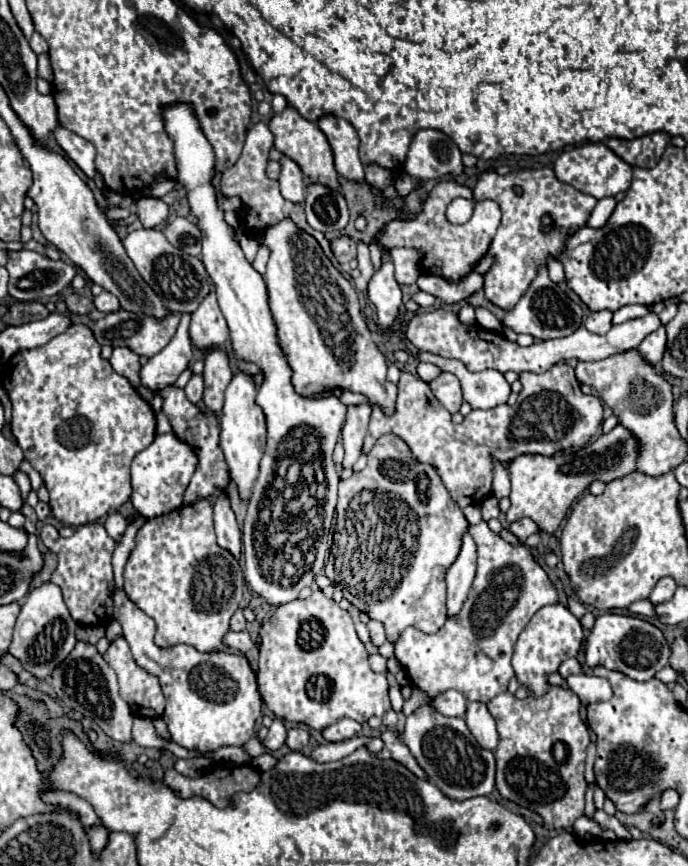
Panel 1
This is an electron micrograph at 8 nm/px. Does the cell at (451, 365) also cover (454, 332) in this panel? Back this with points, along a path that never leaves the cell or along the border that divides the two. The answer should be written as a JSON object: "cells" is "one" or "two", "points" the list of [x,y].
{"cells":"two","points":[[420,352],[459,359],[471,372],[496,369],[496,371],[504,374]]}

